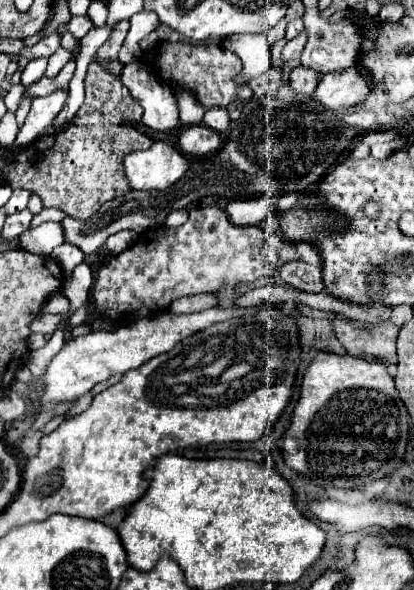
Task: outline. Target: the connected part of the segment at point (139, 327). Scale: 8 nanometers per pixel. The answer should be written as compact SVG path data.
M263 303L255 307L245 307L245 309L243 307L231 307L231 309L213 307L213 309L205 309L205 311L189 313L189 315L159 313L153 317L137 319L133 325L119 327L117 331L95 331L95 333L75 337L65 343L65 347L53 357L53 361L47 367L45 389L41 391L41 407L49 409L55 403L75 401L81 395L89 393L97 383L107 381L111 375L127 373L129 369L137 369L145 361L171 351L181 339L193 335L195 331L203 331L211 327L213 323L221 323L227 319L255 315L261 307Z

